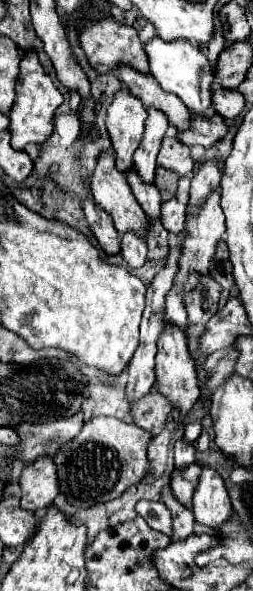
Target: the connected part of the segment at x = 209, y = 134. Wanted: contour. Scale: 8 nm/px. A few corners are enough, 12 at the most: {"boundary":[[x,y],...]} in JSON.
{"boundary":[[220,114],[194,116],[192,132],[178,134],[186,146],[210,148],[228,134]]}

